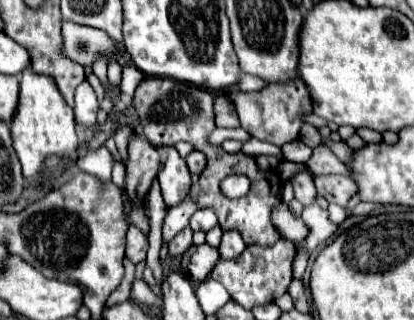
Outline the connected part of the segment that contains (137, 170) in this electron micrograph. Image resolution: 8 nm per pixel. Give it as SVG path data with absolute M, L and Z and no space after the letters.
M135 135L129 141L129 161L125 167L127 167L127 193L129 193L129 199L133 201L131 223L143 229L143 233L149 233L149 223L141 207L141 199L147 195L151 181L157 175L159 163L161 163L161 157L159 157L157 145L149 143L141 135Z

